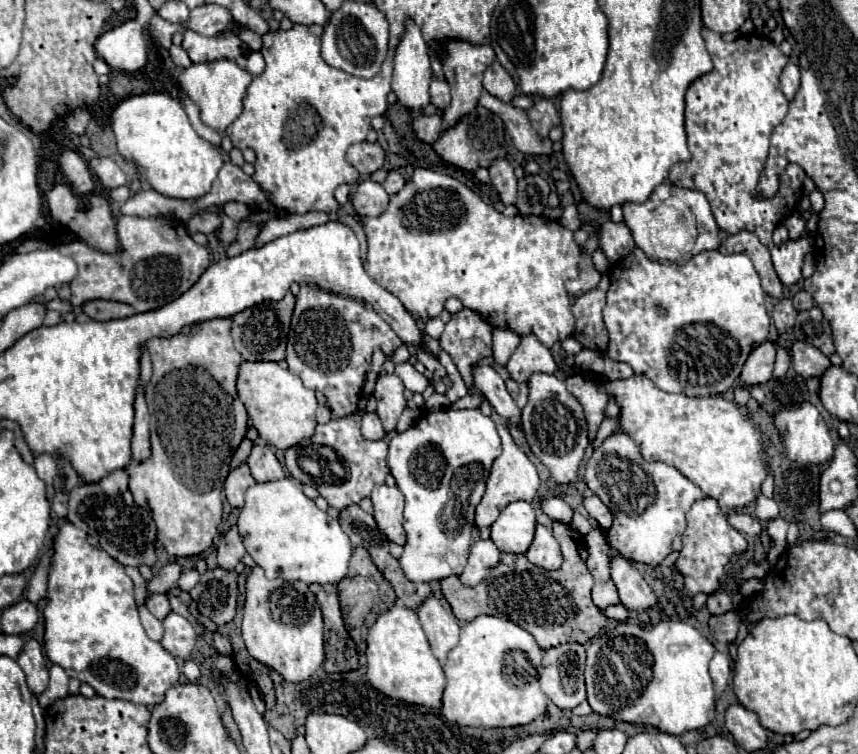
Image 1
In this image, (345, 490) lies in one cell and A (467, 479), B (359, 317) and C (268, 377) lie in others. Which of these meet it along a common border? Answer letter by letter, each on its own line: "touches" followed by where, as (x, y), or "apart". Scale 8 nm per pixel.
A: touches (385, 459)
B: touches (345, 415)
C: touches (291, 447)

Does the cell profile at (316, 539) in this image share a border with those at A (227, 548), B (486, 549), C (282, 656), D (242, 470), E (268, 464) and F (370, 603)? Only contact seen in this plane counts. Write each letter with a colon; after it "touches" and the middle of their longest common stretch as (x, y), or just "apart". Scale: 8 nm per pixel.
A: touches (241, 538)
B: apart
C: touches (281, 577)
D: touches (244, 495)
E: touches (270, 481)
F: touches (348, 565)

